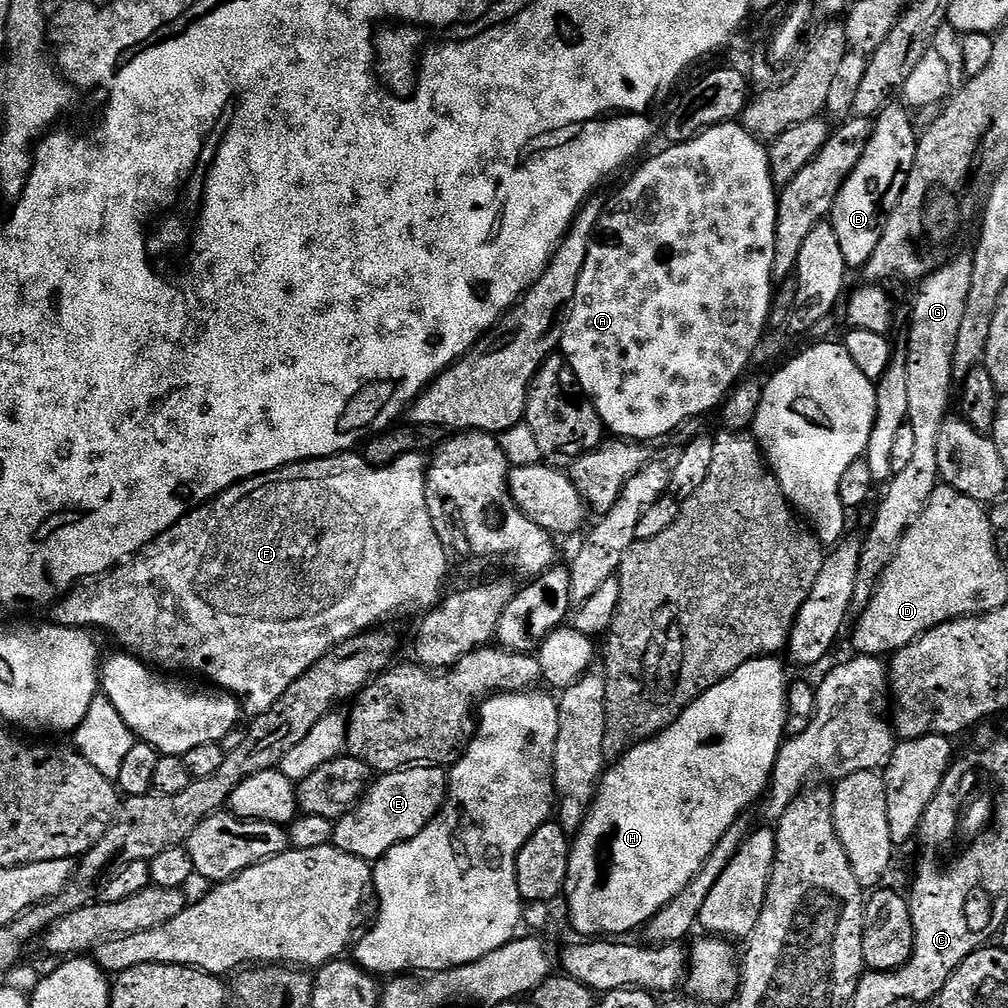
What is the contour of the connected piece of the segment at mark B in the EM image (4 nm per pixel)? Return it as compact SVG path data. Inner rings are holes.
M889 106L875 117L866 148L854 170L841 184L830 209L830 223L838 238L838 246L842 246L842 258L852 270L863 269L874 254L874 246L878 246L888 215L894 206L898 206L898 198L902 198L906 178L914 166L918 136L912 133L907 114L896 107Z

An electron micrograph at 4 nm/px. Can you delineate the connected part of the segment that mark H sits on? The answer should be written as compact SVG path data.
M757 658L738 666L734 674L730 674L718 686L706 690L695 702L686 709L676 721L668 727L665 732L653 736L651 740L643 740L633 748L629 748L619 760L615 761L605 771L599 788L596 789L596 799L592 807L588 809L588 817L580 831L575 833L570 847L572 853L568 859L568 877L564 883L563 895L568 896L568 916L572 919L572 928L581 932L584 938L620 938L623 932L632 932L643 929L644 925L652 919L662 906L670 903L675 896L683 890L688 883L702 870L706 858L718 846L722 834L730 830L730 826L740 817L749 811L752 803L759 801L765 795L766 789L772 778L772 771L776 765L776 759L780 753L780 745L786 739L784 727L788 717L788 686L790 676L784 673L782 665L776 658Z

